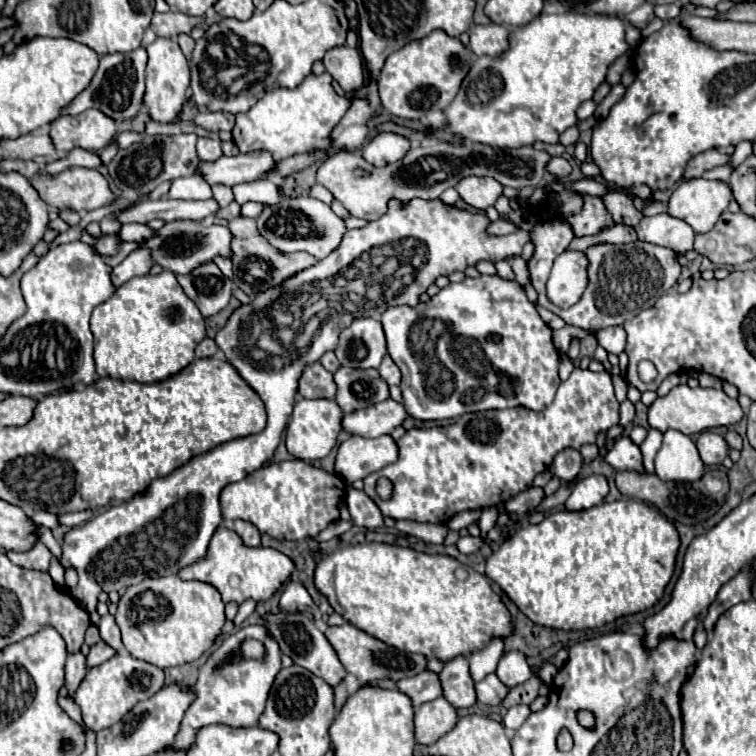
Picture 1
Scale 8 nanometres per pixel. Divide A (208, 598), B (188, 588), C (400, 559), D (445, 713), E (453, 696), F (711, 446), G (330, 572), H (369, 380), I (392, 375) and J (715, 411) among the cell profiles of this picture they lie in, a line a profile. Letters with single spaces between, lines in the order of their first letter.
A B
C G
D
E
F
H
I
J

